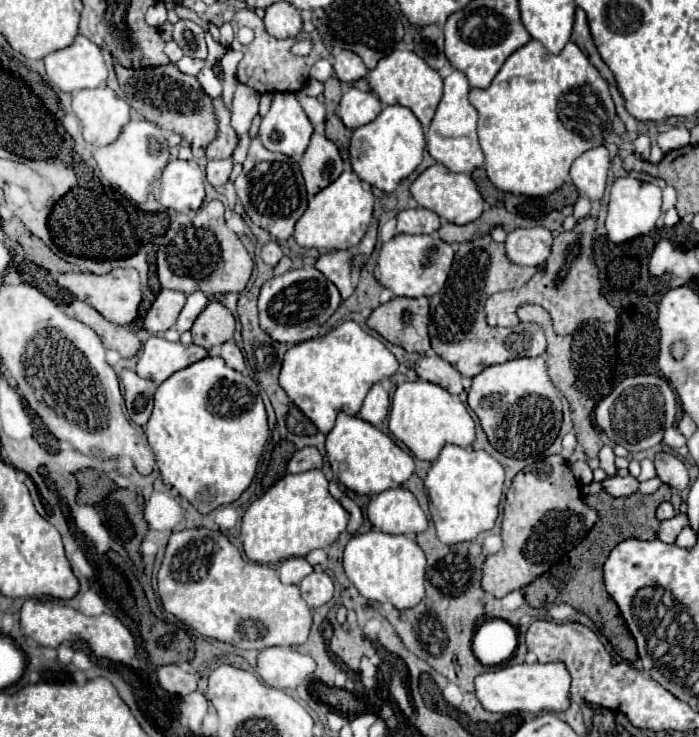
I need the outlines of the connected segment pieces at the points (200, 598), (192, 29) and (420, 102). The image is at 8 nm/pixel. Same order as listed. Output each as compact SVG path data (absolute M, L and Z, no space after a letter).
M190 528L170 536L158 572L158 594L164 610L198 634L244 650L300 646L312 624L312 612L302 602L298 586L282 584L272 566L244 560L226 536L208 528Z
M190 20L176 22L172 38L184 50L186 56L206 60L208 48L206 48L206 40L204 40L204 30L198 24L194 24Z
M395 48L394 54L390 58L382 58L382 62L378 62L378 66L372 72L368 72L366 80L370 82L374 94L378 96L380 102L402 104L416 114L416 118L422 122L424 128L430 126L430 120L442 98L442 78L434 68L430 68L414 52Z

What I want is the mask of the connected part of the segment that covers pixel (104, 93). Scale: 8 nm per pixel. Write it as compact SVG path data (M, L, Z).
M100 86L100 88L94 88L94 90L74 92L72 98L74 98L72 100L74 114L82 122L84 140L94 144L94 146L108 146L108 144L112 144L120 136L122 128L130 120L130 106L108 86Z

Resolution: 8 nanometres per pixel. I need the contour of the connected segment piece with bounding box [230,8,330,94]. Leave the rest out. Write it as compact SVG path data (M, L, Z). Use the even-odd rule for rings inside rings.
M238 10L236 14L234 14L234 18L232 18L232 28L234 30L238 30L238 28L242 28L242 26L248 26L248 28L252 28L254 30L254 34L256 34L256 38L254 38L254 42L252 44L248 44L248 46L242 46L240 42L232 42L232 46L230 48L234 48L234 50L240 50L242 54L244 54L244 58L240 60L240 64L238 64L238 82L242 82L242 84L246 84L246 86L250 86L250 88L254 88L256 92L260 92L260 94L264 94L264 92L298 92L306 82L308 82L308 72L310 72L310 68L312 68L312 64L314 62L318 62L320 58L328 58L330 56L330 52L326 50L326 46L322 44L322 38L320 38L320 34L318 32L312 32L312 54L308 54L306 58L298 58L298 56L294 56L292 52L290 52L290 48L292 48L292 44L296 42L294 38L288 38L288 40L276 40L276 38L272 38L266 30L264 30L264 22L254 14L254 10Z

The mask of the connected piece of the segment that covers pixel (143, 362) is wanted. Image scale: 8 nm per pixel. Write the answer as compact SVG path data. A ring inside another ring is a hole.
M150 336L142 346L136 374L162 384L174 372L184 370L202 358L208 358L208 354L210 352L206 348L196 344L174 344L162 336Z

